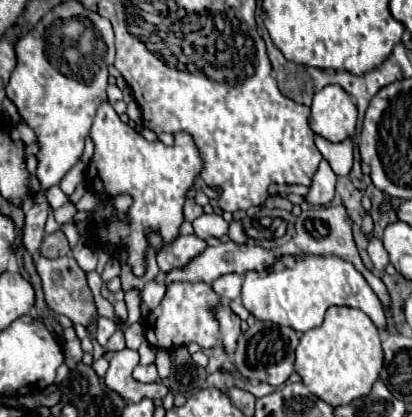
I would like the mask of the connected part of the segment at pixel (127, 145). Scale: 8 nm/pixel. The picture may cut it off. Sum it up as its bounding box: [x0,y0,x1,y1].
[86,102,202,276]

